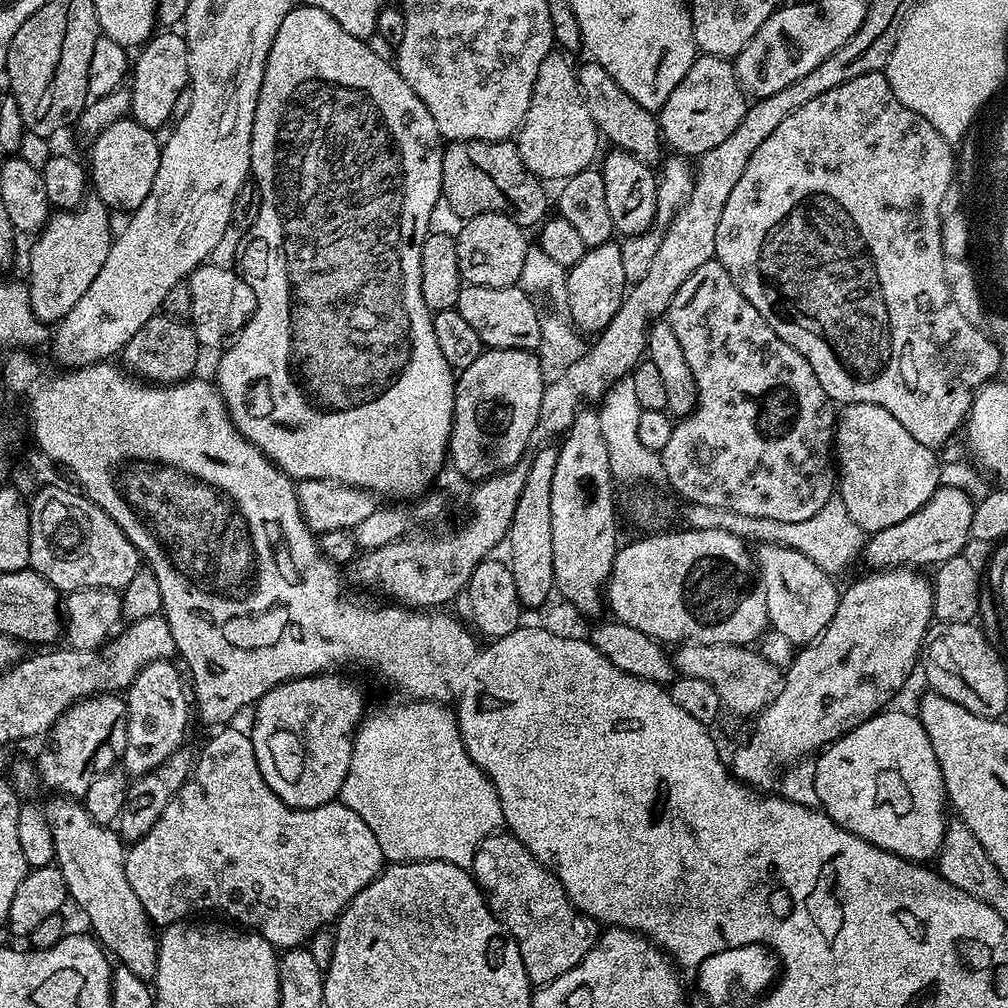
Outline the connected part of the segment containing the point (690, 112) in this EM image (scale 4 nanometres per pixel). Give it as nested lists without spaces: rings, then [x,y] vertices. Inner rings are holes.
[[[707,54],[697,55],[690,70],[686,70],[686,78],[682,78],[682,82],[678,82],[678,86],[674,86],[670,98],[666,98],[666,102],[659,110],[658,119],[663,143],[667,147],[669,144],[673,153],[685,158],[698,158],[702,154],[706,154],[706,150],[714,150],[714,146],[726,142],[726,138],[730,138],[730,134],[734,134],[734,130],[738,130],[738,124],[748,113],[749,103],[749,97],[736,76],[731,59]]]

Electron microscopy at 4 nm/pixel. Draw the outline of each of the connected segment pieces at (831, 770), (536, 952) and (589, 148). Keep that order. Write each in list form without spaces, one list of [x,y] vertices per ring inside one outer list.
[[[892,711],[877,712],[823,749],[815,757],[814,786],[818,786],[820,808],[838,826],[896,856],[928,862],[944,841],[946,793],[942,770],[919,715]]]
[[[497,834],[483,840],[470,871],[484,893],[488,908],[515,938],[533,985],[549,984],[566,974],[566,970],[574,970],[589,950],[596,947],[597,925],[572,905],[555,874],[542,867],[516,836]]]
[[[560,50],[542,58],[538,78],[534,78],[530,110],[526,110],[526,118],[514,140],[522,162],[544,182],[569,180],[574,174],[593,167],[592,159],[596,156],[596,123],[590,118],[590,110],[586,110],[580,83],[576,81],[576,68],[567,59],[571,60]]]

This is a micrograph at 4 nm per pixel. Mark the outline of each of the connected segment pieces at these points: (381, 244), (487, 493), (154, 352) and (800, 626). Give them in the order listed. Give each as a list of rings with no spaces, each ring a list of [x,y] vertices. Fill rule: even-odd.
[[[293,6],[289,10],[286,18],[282,18],[282,26],[278,26],[278,34],[274,34],[274,46],[270,46],[270,54],[268,55],[266,70],[262,78],[262,86],[258,94],[258,102],[254,110],[252,145],[250,146],[250,158],[252,159],[251,175],[254,177],[255,186],[260,192],[260,209],[258,210],[258,218],[254,222],[254,226],[247,229],[246,235],[242,240],[242,247],[238,252],[238,272],[242,277],[243,283],[245,280],[252,287],[253,294],[256,295],[256,309],[253,310],[252,317],[245,322],[244,329],[242,329],[243,324],[239,329],[239,332],[241,331],[240,337],[236,341],[233,339],[219,353],[221,356],[220,361],[216,364],[214,383],[219,388],[220,396],[228,408],[228,417],[234,422],[237,430],[254,447],[259,448],[272,463],[277,464],[284,473],[292,477],[293,481],[330,480],[341,484],[348,484],[351,488],[363,488],[364,491],[373,493],[380,498],[383,498],[383,496],[393,496],[396,499],[393,501],[406,502],[402,500],[410,499],[409,501],[411,501],[413,498],[423,497],[433,487],[431,484],[432,479],[436,476],[436,471],[443,464],[446,464],[446,457],[449,455],[450,441],[452,439],[452,415],[454,414],[457,373],[450,366],[450,362],[446,362],[446,357],[442,355],[442,350],[438,347],[438,338],[434,338],[434,326],[432,325],[434,314],[426,306],[426,298],[422,298],[422,258],[420,257],[420,247],[429,234],[430,210],[434,210],[436,203],[442,199],[440,187],[442,186],[443,157],[442,137],[438,126],[434,126],[434,118],[430,118],[430,110],[426,110],[422,98],[418,98],[418,94],[414,94],[414,90],[410,90],[410,86],[404,81],[402,74],[396,67],[389,63],[389,61],[378,58],[378,54],[374,54],[374,50],[370,50],[367,43],[361,37],[354,34],[346,34],[346,30],[342,30],[342,26],[338,26],[338,22],[334,22],[330,18],[330,14],[326,14],[317,8],[306,8],[303,6]]]
[[[517,466],[479,481],[468,500],[472,517],[464,525],[438,534],[405,534],[389,545],[361,551],[347,565],[349,578],[364,588],[373,588],[388,596],[384,598],[389,601],[413,610],[436,610],[451,605],[459,592],[467,589],[478,565],[491,557],[499,544],[501,547],[505,543],[527,477],[527,467]]]
[[[157,314],[130,338],[124,347],[122,364],[133,377],[144,382],[161,386],[171,386],[187,380],[193,375],[196,363],[200,360],[202,346],[194,334],[194,330],[183,320],[174,320],[167,314]]]
[[[763,544],[755,549],[754,555],[759,568],[759,581],[766,594],[768,623],[784,640],[795,646],[811,644],[830,626],[834,610],[838,610],[841,589],[831,575],[823,572],[806,554],[790,550],[777,544]]]

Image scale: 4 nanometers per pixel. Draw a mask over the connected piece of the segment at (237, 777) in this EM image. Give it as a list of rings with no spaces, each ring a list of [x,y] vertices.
[[[236,726],[221,727],[217,731],[220,732],[217,736],[209,738],[208,745],[201,750],[200,756],[198,752],[194,760],[194,771],[189,780],[176,791],[176,796],[170,798],[166,810],[162,810],[162,818],[158,818],[158,822],[150,826],[150,834],[135,841],[127,849],[124,857],[124,873],[130,886],[134,886],[134,894],[138,894],[138,902],[142,902],[148,919],[153,925],[178,924],[187,921],[191,917],[188,916],[191,912],[208,912],[211,908],[221,908],[232,919],[229,921],[239,922],[245,929],[259,932],[260,936],[266,938],[266,942],[270,942],[273,948],[277,950],[298,948],[307,945],[314,933],[327,929],[329,925],[339,920],[346,905],[384,871],[386,861],[382,854],[382,846],[378,846],[378,838],[374,838],[370,826],[366,826],[366,822],[362,822],[362,818],[358,818],[358,814],[354,814],[350,806],[333,802],[317,808],[290,808],[282,803],[278,794],[270,790],[266,778],[262,778],[262,770],[258,766],[252,749],[251,735],[247,731],[239,732],[238,729],[232,727]]]

